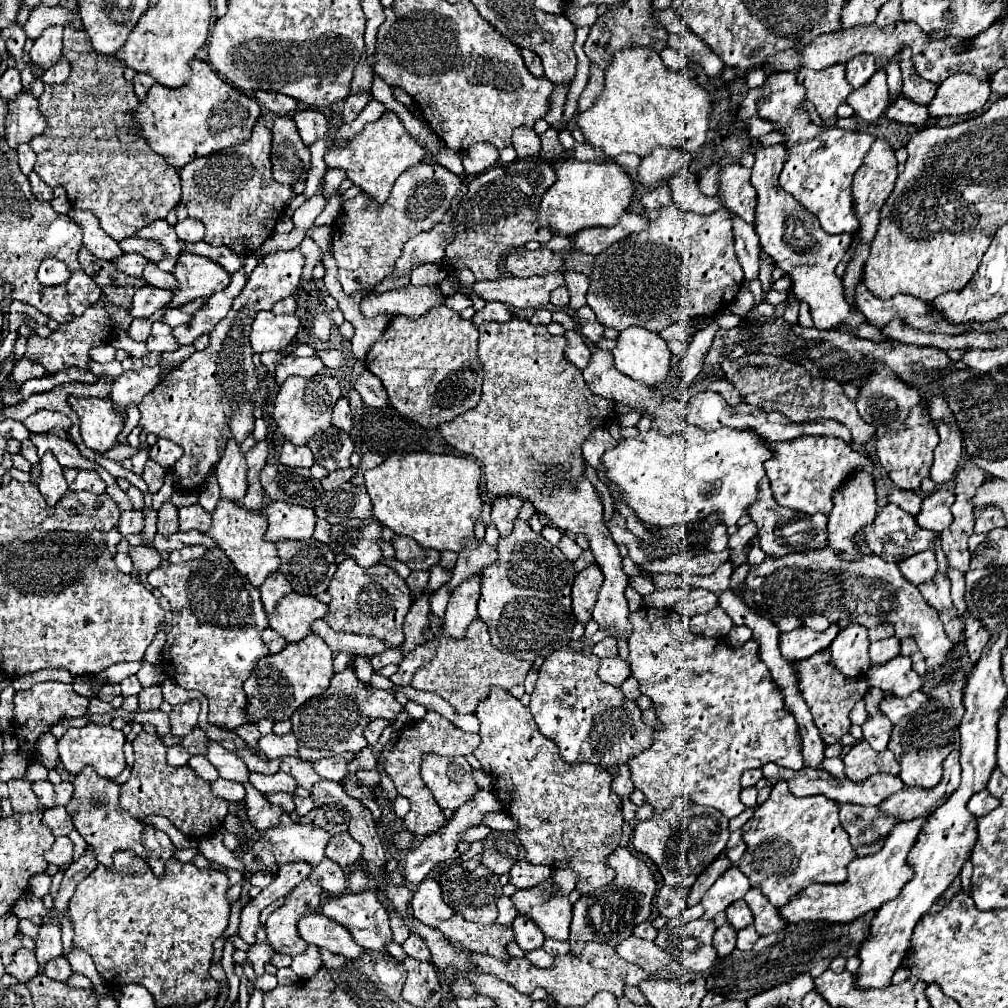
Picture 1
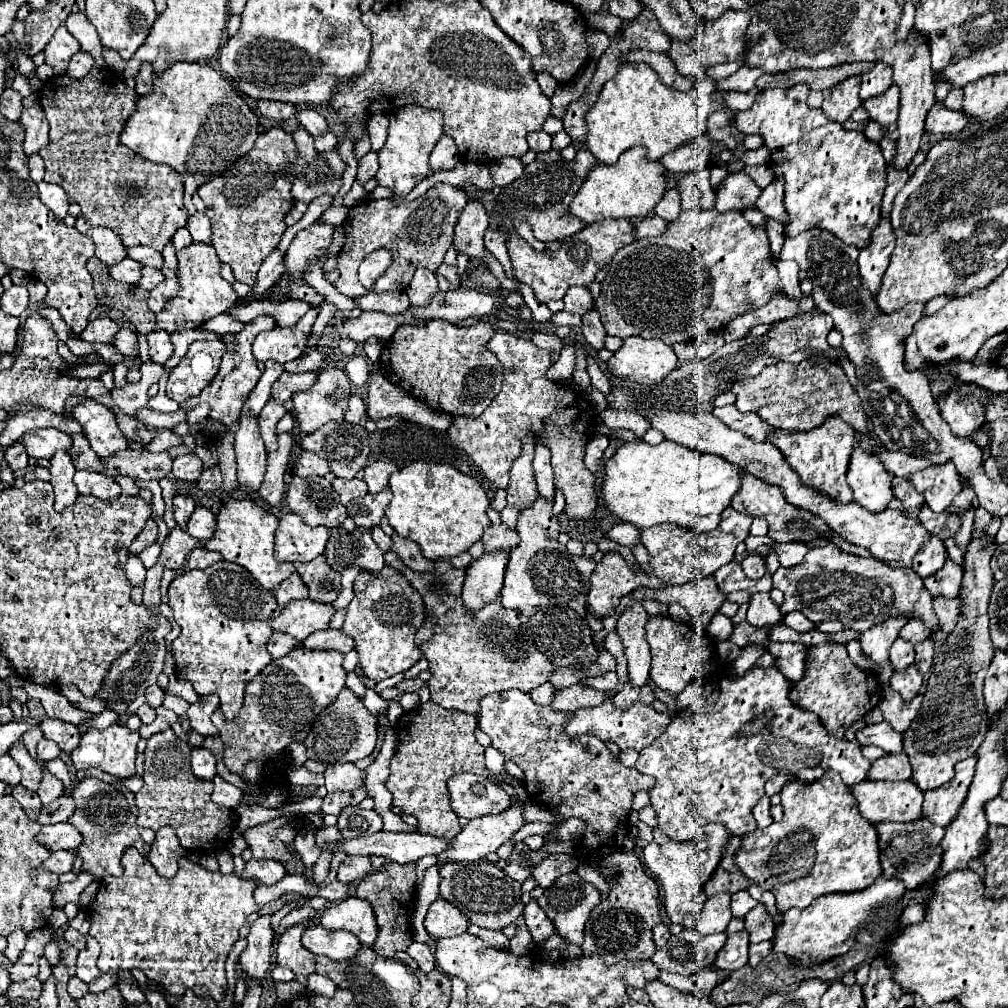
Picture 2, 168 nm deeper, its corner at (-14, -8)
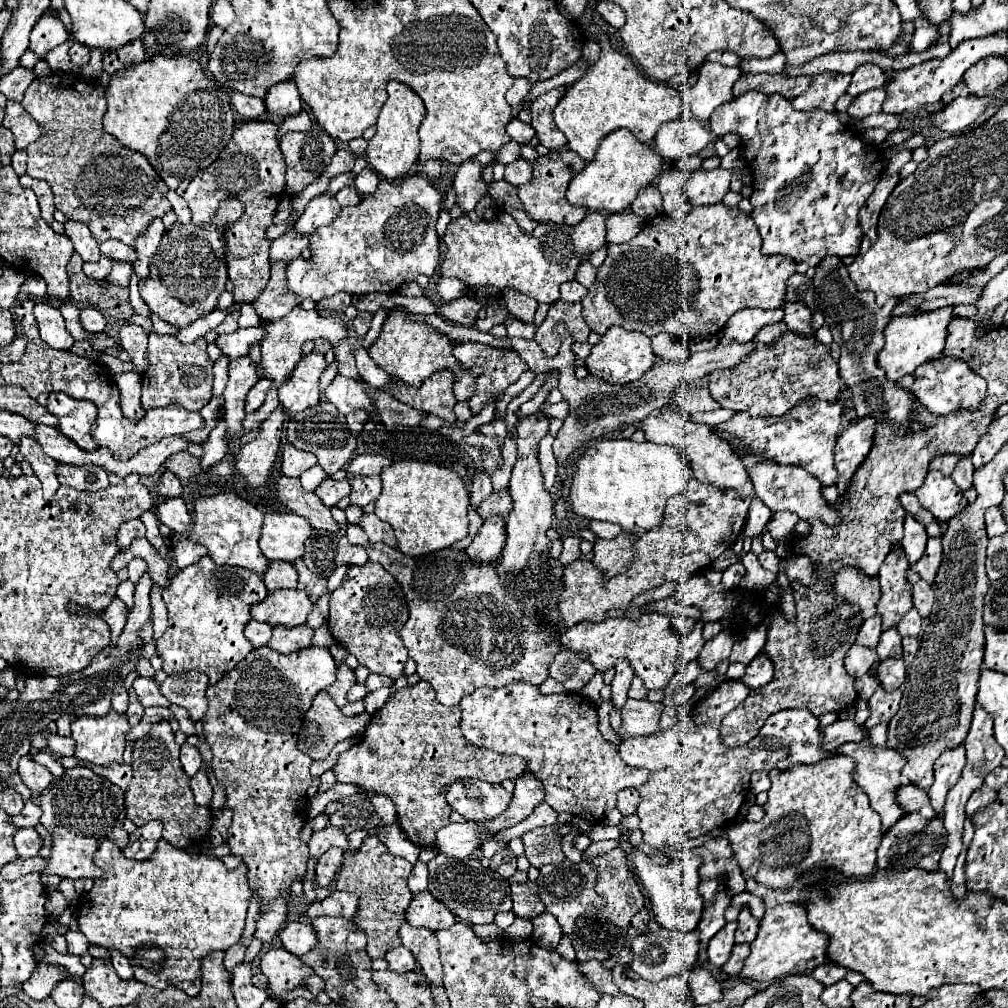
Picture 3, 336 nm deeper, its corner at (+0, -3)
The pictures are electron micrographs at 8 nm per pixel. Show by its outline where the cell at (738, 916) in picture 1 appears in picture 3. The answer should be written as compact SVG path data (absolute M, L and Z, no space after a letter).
M747 906L741 910L741 914L737 918L737 924L739 924L739 928L735 932L735 942L737 944L751 944L755 940L755 936L757 936L759 920L751 916L751 912L749 912Z

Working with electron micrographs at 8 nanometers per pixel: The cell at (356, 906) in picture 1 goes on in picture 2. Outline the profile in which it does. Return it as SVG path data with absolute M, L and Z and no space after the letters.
M347 897L337 905L331 905L321 915L321 925L331 931L349 931L353 933L365 947L373 947L377 939L377 923L375 911L371 905L359 897Z

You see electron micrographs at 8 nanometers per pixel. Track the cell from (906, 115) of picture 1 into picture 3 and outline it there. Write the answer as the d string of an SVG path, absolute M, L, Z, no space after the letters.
M967 96L967 98L955 98L947 104L947 108L939 114L933 114L931 120L937 128L949 134L963 132L975 124L975 120L985 112L989 106L989 96Z

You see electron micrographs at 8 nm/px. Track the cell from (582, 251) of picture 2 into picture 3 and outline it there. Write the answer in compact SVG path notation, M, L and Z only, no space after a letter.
M495 210L491 220L481 220L479 224L471 222L469 216L459 216L455 222L447 224L445 230L445 256L441 262L441 276L451 276L463 280L467 286L491 286L495 290L513 288L517 292L527 294L529 298L545 304L553 304L559 300L559 288L563 282L575 278L575 270L579 262L589 260L589 256L605 246L605 216L601 212L587 212L587 216L577 226L563 224L537 224L529 234L521 232L515 218L505 210Z

